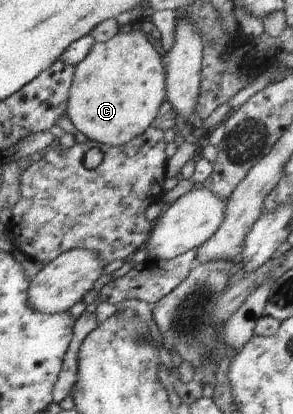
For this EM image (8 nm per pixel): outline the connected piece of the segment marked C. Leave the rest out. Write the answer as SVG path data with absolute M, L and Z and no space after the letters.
M141 24L135 25L128 33L116 33L111 39L104 43L95 43L89 56L75 67L74 83L70 90L70 102L68 104L67 116L72 124L88 139L118 147L128 142L134 141L138 136L141 136L149 127L152 126L153 121L159 116L161 105L168 100L167 90L167 67L163 64L163 53L160 51L158 45L154 43L148 36L147 28Z

